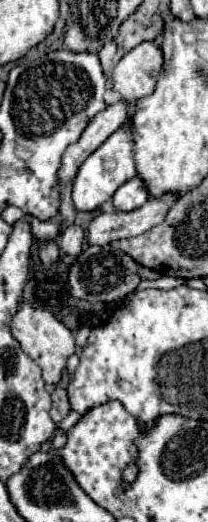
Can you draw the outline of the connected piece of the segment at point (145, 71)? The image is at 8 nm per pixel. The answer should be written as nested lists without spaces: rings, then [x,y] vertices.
[[[141,42],[131,52],[127,52],[119,60],[119,64],[115,66],[115,70],[113,70],[113,90],[117,90],[123,98],[123,102],[127,102],[127,104],[139,102],[141,98],[149,96],[155,90],[155,80],[157,80],[157,74],[161,70],[161,64],[163,64],[161,50],[157,46],[153,46],[153,42]]]

